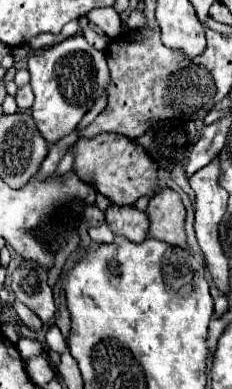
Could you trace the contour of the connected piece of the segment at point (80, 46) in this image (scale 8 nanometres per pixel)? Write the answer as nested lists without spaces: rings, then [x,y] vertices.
[[[82,35],[64,39],[50,49],[42,49],[28,57],[28,71],[32,75],[34,105],[32,117],[42,137],[54,143],[76,129],[80,119],[92,109],[100,95],[106,95],[110,73],[106,67],[106,55],[88,45]]]

